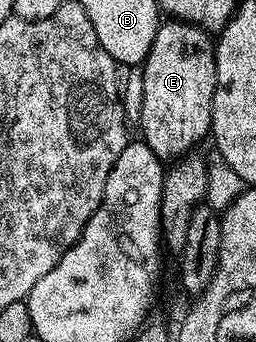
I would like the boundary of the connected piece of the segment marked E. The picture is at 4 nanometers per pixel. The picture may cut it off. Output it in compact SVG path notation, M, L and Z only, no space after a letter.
M160 23L153 38L153 46L141 67L144 72L144 102L137 121L138 127L143 127L141 139L160 160L170 162L199 146L195 144L201 143L203 135L206 137L211 131L211 107L215 93L215 50L212 37L193 24Z

